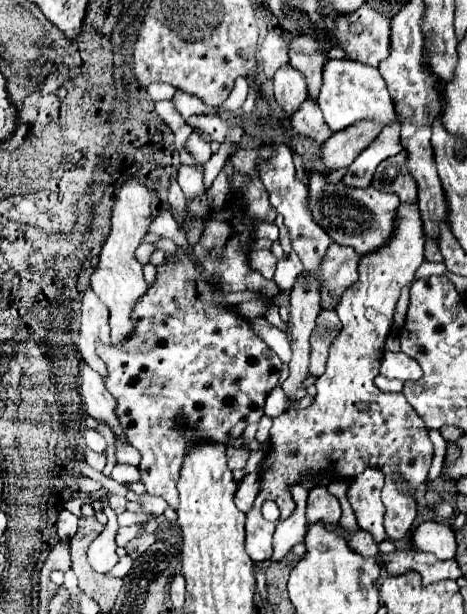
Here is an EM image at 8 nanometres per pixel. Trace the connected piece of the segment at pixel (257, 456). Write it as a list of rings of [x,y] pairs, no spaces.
[[[253,450],[250,452],[249,459],[245,468],[243,469],[244,475],[250,473],[257,473],[258,468],[260,470],[261,464],[265,458],[266,454],[262,450]]]

